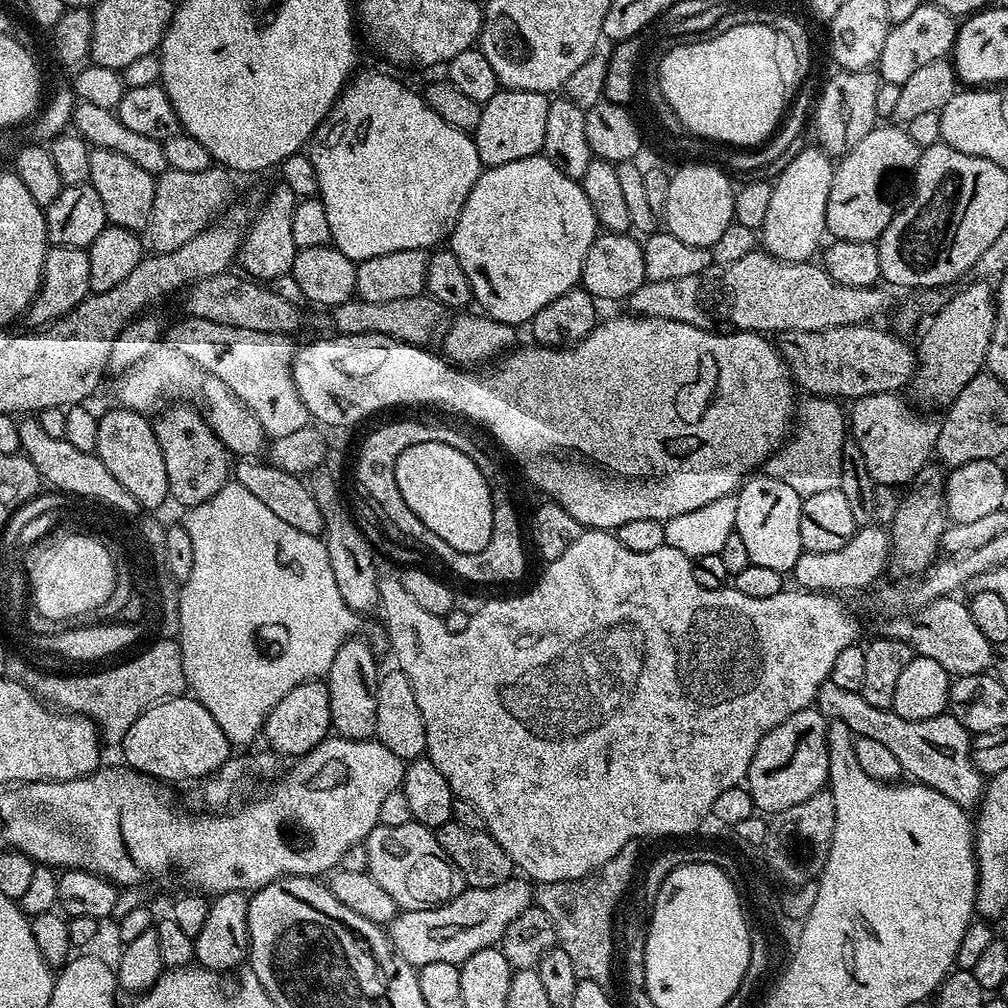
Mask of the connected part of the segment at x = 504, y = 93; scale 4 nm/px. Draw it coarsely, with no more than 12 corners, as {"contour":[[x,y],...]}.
{"contour":[[499,90],[482,104],[481,165],[535,156],[549,97]]}

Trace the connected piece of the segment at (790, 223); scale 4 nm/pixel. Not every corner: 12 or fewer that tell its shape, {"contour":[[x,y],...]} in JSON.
{"contour":[[797,151],[771,181],[763,251],[811,261],[826,236],[834,160]]}

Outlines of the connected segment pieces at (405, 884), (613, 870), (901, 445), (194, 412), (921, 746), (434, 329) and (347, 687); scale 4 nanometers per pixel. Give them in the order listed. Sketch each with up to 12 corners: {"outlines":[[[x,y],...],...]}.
{"outlines":[[[379,823],[368,875],[397,909],[436,908],[458,873],[433,829]],[[637,841],[577,880],[535,889],[579,979],[612,976],[612,919]],[[895,392],[850,404],[850,436],[877,484],[907,485],[939,423]],[[199,407],[154,427],[168,495],[187,510],[229,483],[230,453]],[[830,678],[816,704],[874,738],[903,775],[965,810],[986,777],[959,715],[921,720],[870,706]],[[421,294],[359,298],[331,309],[339,335],[426,346],[443,331],[444,305]],[[344,640],[330,662],[331,731],[370,740],[378,726],[376,656]]]}

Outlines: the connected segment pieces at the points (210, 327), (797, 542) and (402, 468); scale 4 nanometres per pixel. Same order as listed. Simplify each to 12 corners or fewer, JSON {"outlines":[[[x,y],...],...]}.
{"outlines":[[[185,315],[167,339],[269,439],[309,427],[289,334]],[[752,474],[734,531],[750,564],[791,573],[804,551],[794,486]],[[421,442],[394,478],[446,546],[490,542],[494,496],[462,450]]]}

